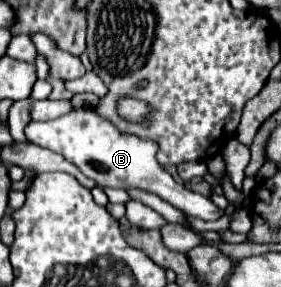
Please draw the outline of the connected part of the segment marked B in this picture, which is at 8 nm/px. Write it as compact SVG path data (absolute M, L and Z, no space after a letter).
M82 106L74 108L70 114L64 114L62 118L48 120L48 122L36 122L32 120L26 126L26 140L34 142L36 146L48 148L52 152L62 154L68 162L80 168L80 172L88 178L92 178L98 186L110 186L110 188L138 188L144 192L152 192L172 204L174 208L182 210L186 216L200 218L200 220L218 220L222 216L222 210L216 208L208 198L200 196L198 192L188 190L184 184L178 184L156 160L158 142L154 140L142 140L134 134L120 132L110 120L100 116L94 108Z

